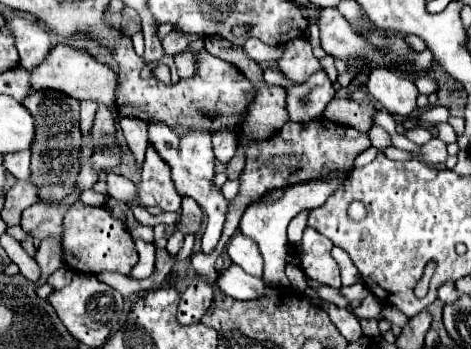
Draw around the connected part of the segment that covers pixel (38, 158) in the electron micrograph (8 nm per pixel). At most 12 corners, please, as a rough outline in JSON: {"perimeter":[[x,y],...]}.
{"perimeter":[[34,91],[32,177],[40,199],[76,183],[80,103]]}

